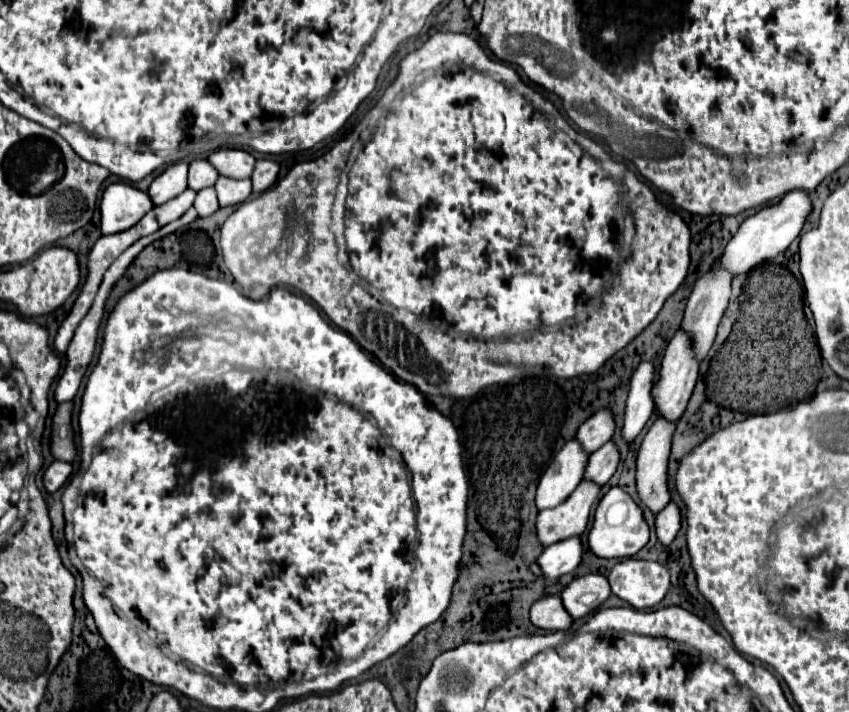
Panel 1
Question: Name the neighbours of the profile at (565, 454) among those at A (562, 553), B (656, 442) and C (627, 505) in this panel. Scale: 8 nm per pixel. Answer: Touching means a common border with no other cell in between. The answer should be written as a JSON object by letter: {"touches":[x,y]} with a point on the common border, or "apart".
{"A":"apart","B":"apart","C":"apart"}

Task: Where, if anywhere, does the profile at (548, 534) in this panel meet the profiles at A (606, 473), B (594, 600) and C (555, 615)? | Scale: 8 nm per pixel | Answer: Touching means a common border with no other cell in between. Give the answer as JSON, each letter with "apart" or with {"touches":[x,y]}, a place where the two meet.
{"A":{"touches":[592,482]},"B":"apart","C":"apart"}

